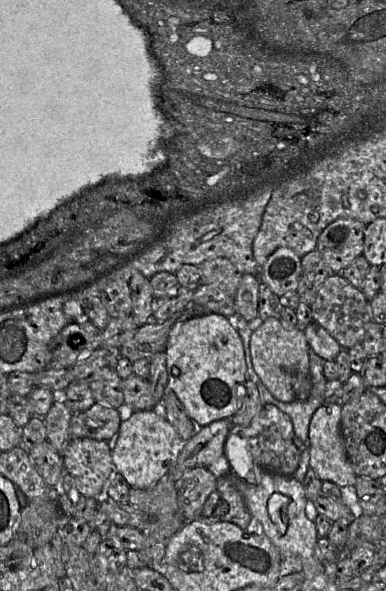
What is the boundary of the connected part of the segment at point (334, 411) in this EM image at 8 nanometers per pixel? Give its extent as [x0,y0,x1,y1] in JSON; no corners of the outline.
[307,403,357,487]

